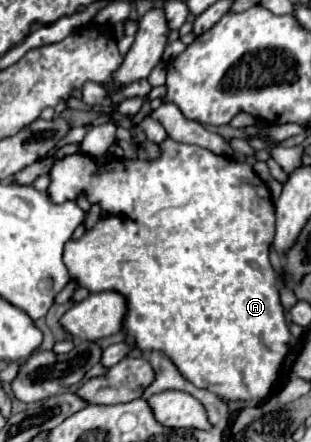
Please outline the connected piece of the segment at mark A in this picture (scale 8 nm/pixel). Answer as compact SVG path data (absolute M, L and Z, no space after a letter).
M164 140L162 144L162 156L154 162L140 162L140 160L110 160L104 164L102 172L98 170L96 162L90 158L90 156L84 156L84 154L74 154L74 156L68 156L60 162L56 162L50 170L50 186L48 186L48 192L50 192L50 198L54 202L64 202L64 200L74 200L80 192L86 192L88 200L94 204L102 204L102 210L108 210L112 214L118 214L118 212L124 212L128 214L132 220L138 222L138 230L136 234L130 234L128 228L122 224L120 218L106 218L106 220L100 220L92 230L88 230L78 242L70 240L64 248L64 264L68 266L68 272L72 278L78 280L80 286L88 288L90 292L102 292L102 290L116 290L120 294L126 296L126 302L128 302L128 314L126 314L126 320L124 320L124 330L136 340L136 346L142 350L142 352L150 352L150 350L162 350L172 362L174 366L180 370L180 374L190 380L194 386L198 388L206 388L214 394L218 394L220 398L224 400L234 400L234 402L260 402L264 398L268 398L268 394L272 392L274 384L278 382L278 376L280 376L280 368L282 368L282 362L284 358L288 356L290 352L290 328L288 328L288 322L286 322L286 314L284 314L284 306L280 302L280 292L276 288L276 276L274 276L274 270L270 266L270 260L268 260L268 246L274 238L274 204L270 202L270 192L266 188L266 184L254 174L252 170L252 164L254 164L254 158L248 158L248 162L240 164L236 160L230 160L230 158L222 158L222 156L214 156L210 150L204 150L200 146L192 146L192 144L180 144L180 142L174 142L174 140Z

